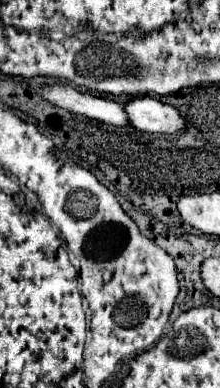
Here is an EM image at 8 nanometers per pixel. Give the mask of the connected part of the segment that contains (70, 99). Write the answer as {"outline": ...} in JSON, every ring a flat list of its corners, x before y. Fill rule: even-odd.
{"outline":[[45,85,41,87,41,97,51,105,67,109,75,115,83,115,89,119,99,119,111,125,127,125,127,115,123,105,105,97,95,97,91,93,77,91,71,85]]}

